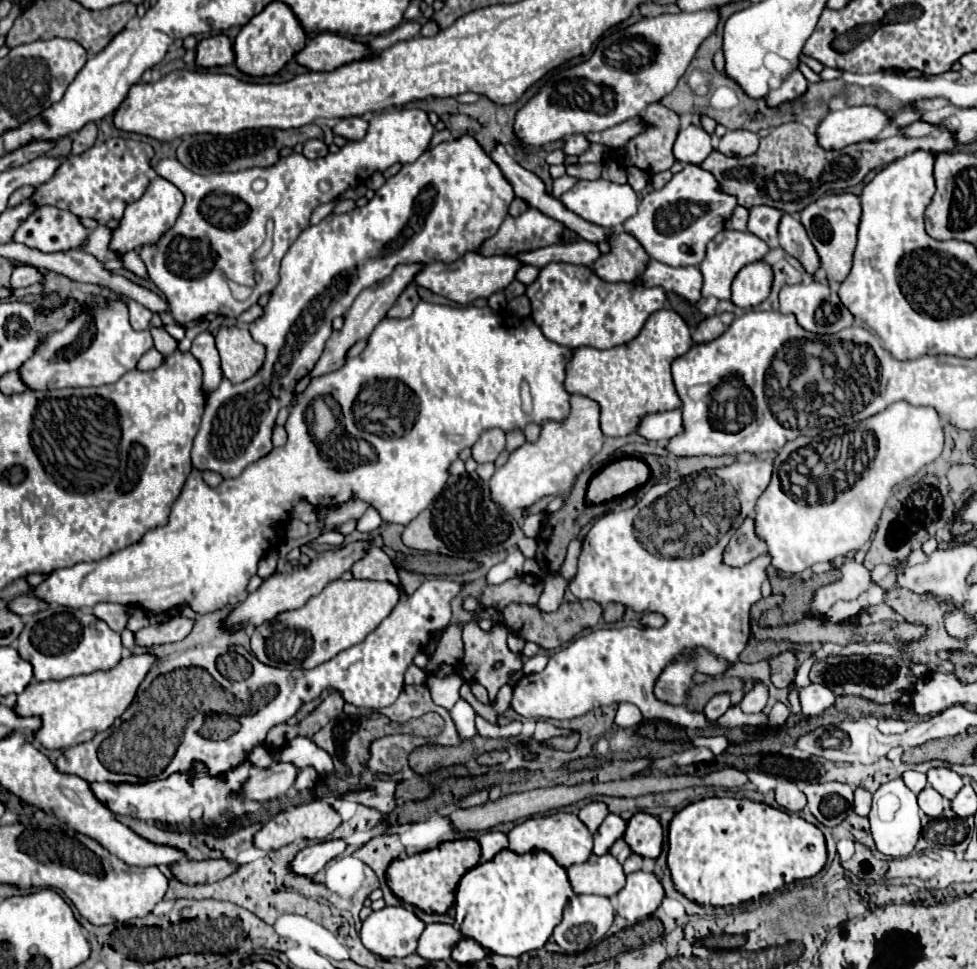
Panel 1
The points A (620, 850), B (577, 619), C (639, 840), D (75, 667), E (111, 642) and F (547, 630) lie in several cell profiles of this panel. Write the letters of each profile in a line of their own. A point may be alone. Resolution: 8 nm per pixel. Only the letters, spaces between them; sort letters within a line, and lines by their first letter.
A
B F
C
D E

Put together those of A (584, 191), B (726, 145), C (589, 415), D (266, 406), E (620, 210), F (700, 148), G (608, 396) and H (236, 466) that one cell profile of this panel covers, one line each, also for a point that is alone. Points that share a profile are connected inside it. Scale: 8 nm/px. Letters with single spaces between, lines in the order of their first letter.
A E
B
C
D H
F
G

